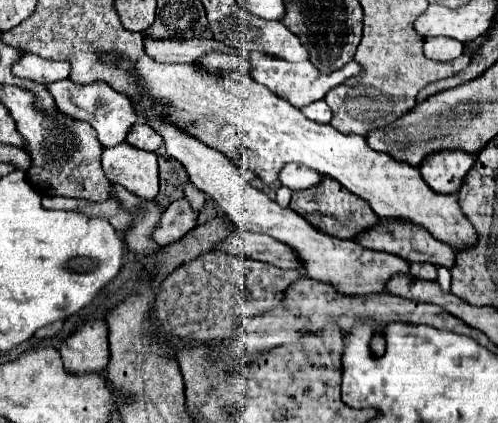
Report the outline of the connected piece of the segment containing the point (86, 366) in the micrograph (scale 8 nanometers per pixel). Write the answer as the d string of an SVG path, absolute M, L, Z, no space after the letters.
M105 319L85 321L61 345L63 365L71 373L103 373L109 359Z

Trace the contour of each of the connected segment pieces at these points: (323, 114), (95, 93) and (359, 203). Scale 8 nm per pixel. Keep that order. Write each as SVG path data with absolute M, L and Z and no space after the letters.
M321 99L321 101L315 101L311 105L307 105L305 109L301 109L303 115L311 121L317 121L317 123L329 123L333 113L331 113L331 107Z
M69 79L65 81L55 81L49 85L49 93L55 99L57 109L63 115L69 115L71 119L79 119L79 121L87 121L95 131L97 131L97 139L99 143L107 149L107 147L115 147L119 143L125 141L129 129L137 123L137 113L133 109L133 103L127 95L111 89L107 83L97 81L91 85L79 85L79 83L71 83Z
M323 177L323 183L319 183L319 187L307 191L295 191L291 197L291 209L303 215L315 229L327 235L335 235L339 239L355 239L359 233L375 227L381 221L367 201L359 199L357 195L351 195L343 185L327 177Z

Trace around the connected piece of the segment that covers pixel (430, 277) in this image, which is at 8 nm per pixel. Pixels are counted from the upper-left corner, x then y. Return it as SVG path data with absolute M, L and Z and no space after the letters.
M411 263L411 275L423 281L437 281L437 267L431 263Z

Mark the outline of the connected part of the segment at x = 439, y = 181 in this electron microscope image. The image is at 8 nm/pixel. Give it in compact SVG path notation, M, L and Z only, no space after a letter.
M443 149L427 155L419 167L425 183L439 193L457 193L469 169L477 163L477 153Z

